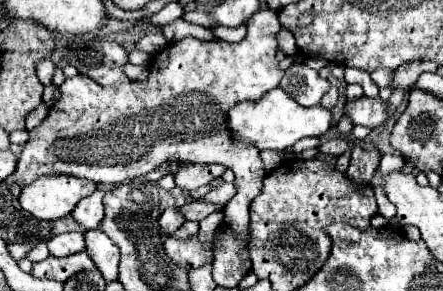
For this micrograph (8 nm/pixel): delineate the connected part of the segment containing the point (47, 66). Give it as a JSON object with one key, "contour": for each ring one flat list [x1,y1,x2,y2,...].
{"contour":[[44,59,44,61,40,61,38,63,38,79,40,79,40,83,42,85,50,85,52,83,52,77,54,77,54,63,52,63,52,59]]}

